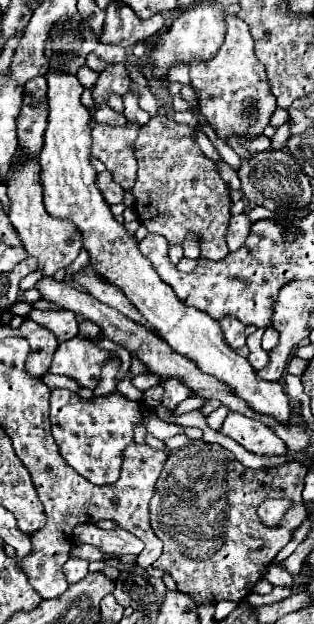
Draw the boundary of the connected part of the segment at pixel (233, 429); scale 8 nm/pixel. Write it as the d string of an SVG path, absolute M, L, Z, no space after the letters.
M229 413L221 433L235 439L241 447L245 447L247 451L255 453L255 455L285 455L287 447L285 443L275 435L273 429L269 429L267 425L261 425L259 421L249 421L249 417L241 415L241 413Z

